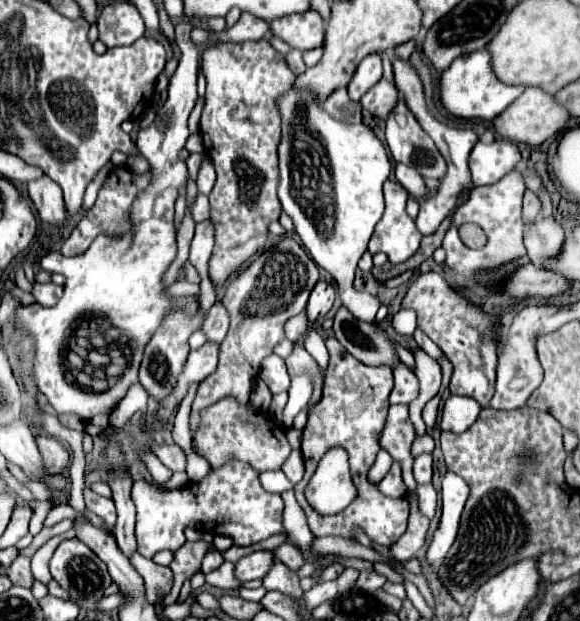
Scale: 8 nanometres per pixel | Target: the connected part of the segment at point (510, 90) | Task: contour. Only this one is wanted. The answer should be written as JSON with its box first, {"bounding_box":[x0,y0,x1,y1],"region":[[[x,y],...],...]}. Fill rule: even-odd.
{"bounding_box":[442,49,526,121],"region":[[[488,49],[474,51],[474,53],[458,57],[450,65],[450,69],[442,73],[442,103],[452,115],[464,117],[464,119],[476,117],[484,121],[494,121],[506,107],[510,107],[524,93],[526,89],[524,85],[504,85],[494,75],[490,59],[492,57]]]}

